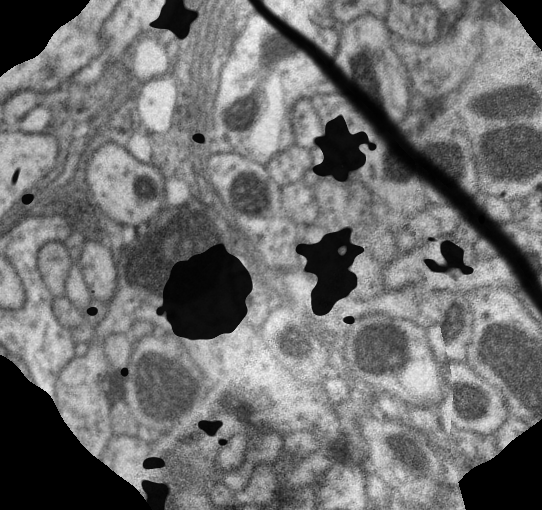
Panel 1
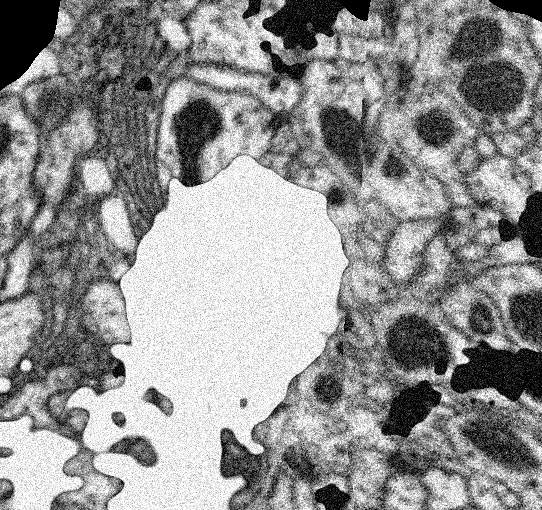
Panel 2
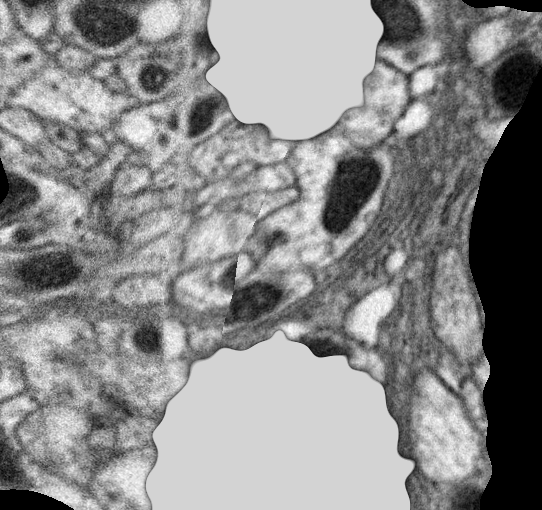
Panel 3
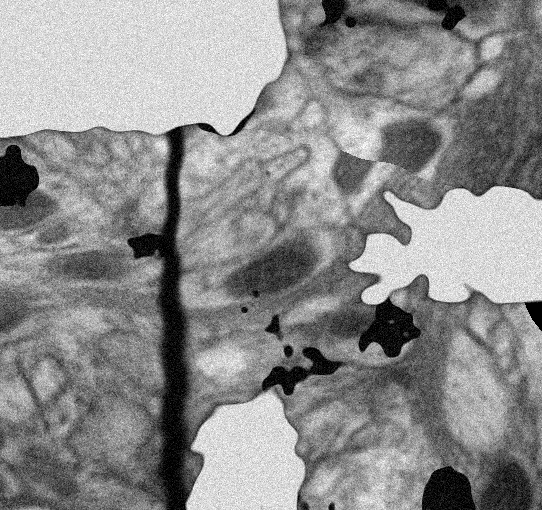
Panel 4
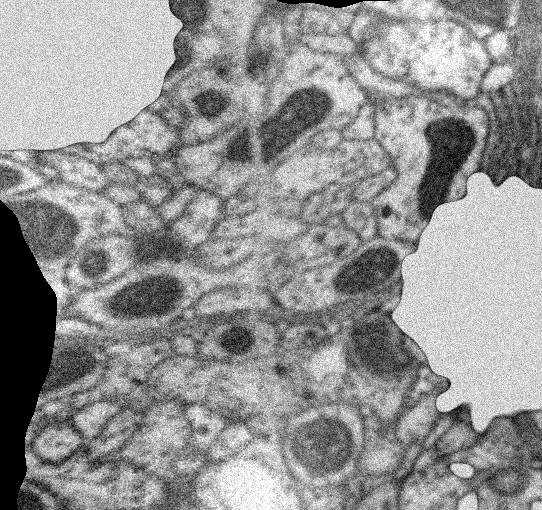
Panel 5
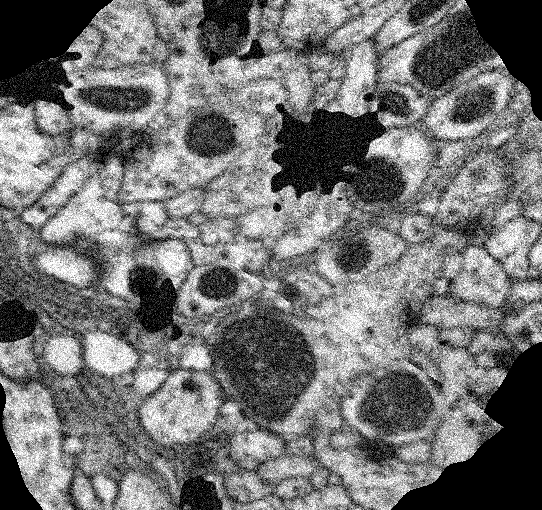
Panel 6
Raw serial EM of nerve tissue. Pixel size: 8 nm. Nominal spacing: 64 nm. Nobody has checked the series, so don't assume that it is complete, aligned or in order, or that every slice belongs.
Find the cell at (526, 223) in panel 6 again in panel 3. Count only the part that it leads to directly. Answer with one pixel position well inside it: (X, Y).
(8, 383)

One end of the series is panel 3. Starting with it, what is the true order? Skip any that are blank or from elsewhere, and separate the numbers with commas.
3, 4, 5, 2, 1, 6

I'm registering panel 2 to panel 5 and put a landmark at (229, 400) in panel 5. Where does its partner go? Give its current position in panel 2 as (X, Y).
(312, 457)

